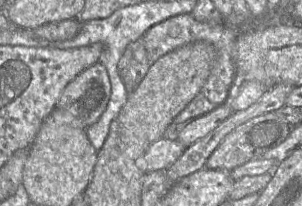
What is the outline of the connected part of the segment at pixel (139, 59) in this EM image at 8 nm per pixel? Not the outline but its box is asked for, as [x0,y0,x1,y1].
[118,37,158,94]

